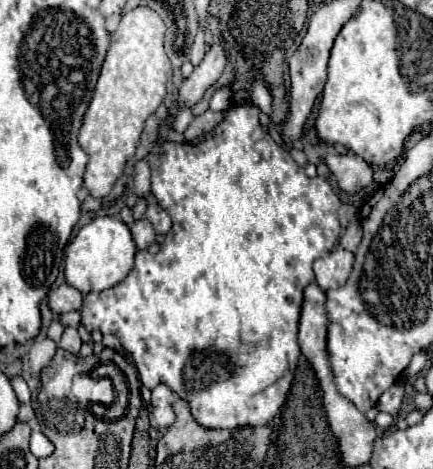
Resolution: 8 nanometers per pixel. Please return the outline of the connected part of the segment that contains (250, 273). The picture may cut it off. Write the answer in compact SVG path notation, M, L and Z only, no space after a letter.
M231 103L227 109L227 117L223 123L219 123L207 137L203 137L197 143L165 143L161 153L149 153L147 163L151 167L151 193L157 197L159 205L169 213L173 227L165 237L165 243L161 245L161 251L157 255L151 255L149 251L137 251L135 255L135 267L131 273L113 289L101 291L101 293L89 293L83 301L81 309L81 321L87 327L87 331L101 331L115 335L121 345L131 353L135 367L139 371L139 379L143 387L155 389L159 383L167 385L171 391L175 391L183 401L187 401L193 419L205 427L205 429L237 429L237 427L263 427L267 425L283 407L287 399L289 385L275 385L287 371L293 371L297 367L299 359L299 341L297 341L297 325L299 325L299 311L303 303L303 289L315 281L313 275L313 261L317 257L327 257L333 249L333 245L339 239L341 225L337 219L337 211L341 207L339 197L331 189L325 177L309 179L301 165L297 165L287 151L283 151L269 133L261 129L259 123L259 109L255 105L243 105L243 103Z

